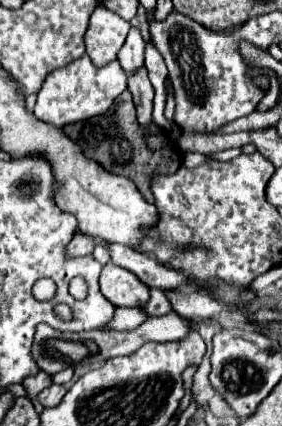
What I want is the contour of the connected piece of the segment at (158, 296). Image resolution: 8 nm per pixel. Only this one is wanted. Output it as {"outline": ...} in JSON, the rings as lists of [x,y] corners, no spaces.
{"outline":[[[151,290],[151,298],[143,306],[143,314],[151,318],[151,316],[165,316],[169,312],[171,312],[171,306],[169,306],[169,300],[165,298],[163,290]]]}

